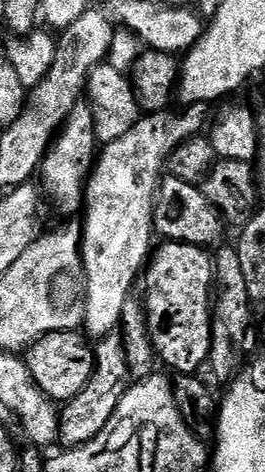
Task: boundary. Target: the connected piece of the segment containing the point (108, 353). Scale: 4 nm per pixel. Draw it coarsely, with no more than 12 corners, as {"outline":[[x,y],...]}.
{"outline":[[120,333],[101,338],[95,377],[59,414],[69,448],[112,425],[131,366]]}

